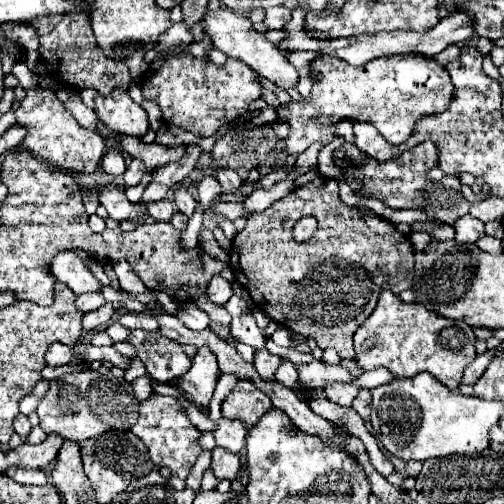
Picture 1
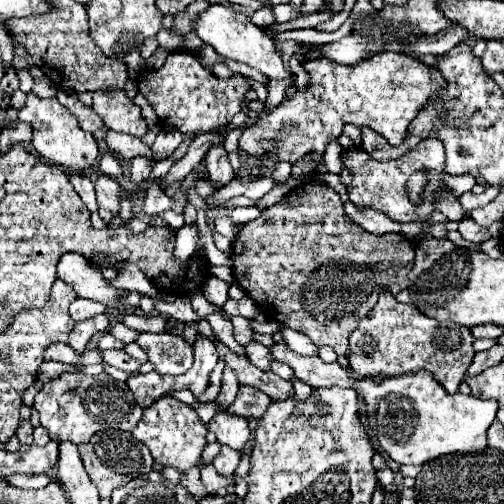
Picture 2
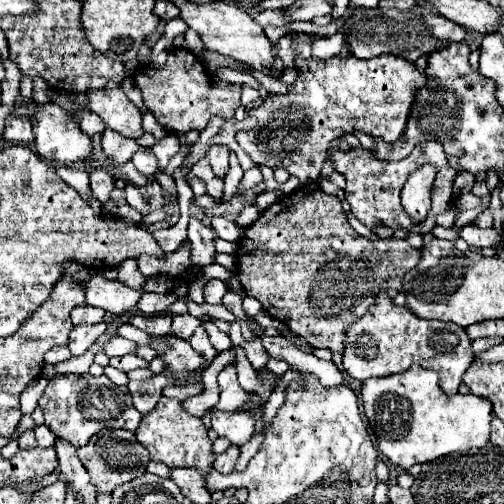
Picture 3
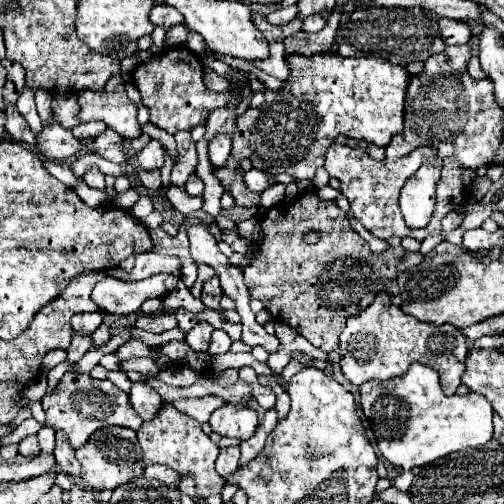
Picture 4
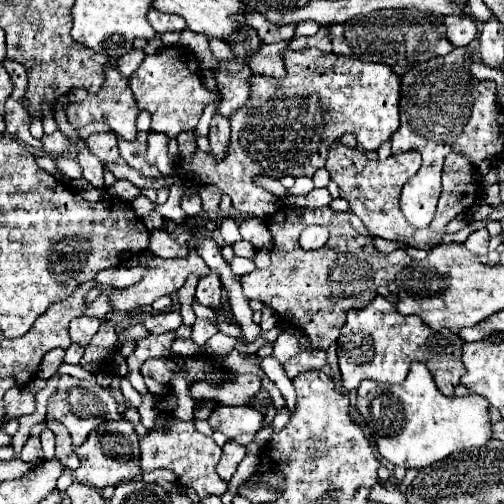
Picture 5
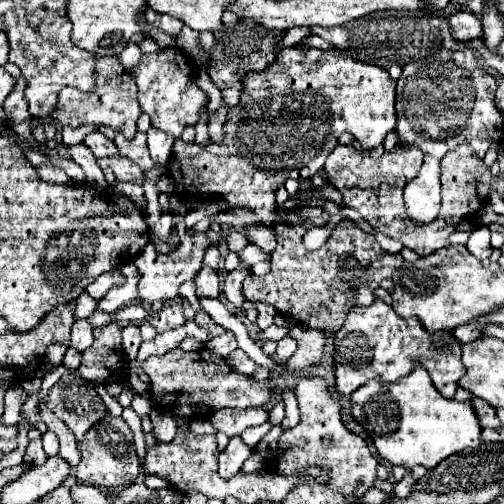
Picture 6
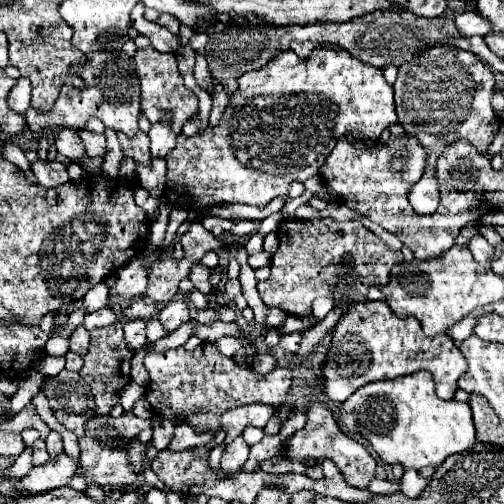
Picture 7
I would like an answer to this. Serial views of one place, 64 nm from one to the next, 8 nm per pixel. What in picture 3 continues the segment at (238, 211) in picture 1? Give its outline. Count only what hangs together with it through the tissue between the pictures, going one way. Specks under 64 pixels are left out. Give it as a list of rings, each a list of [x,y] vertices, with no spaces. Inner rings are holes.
[[[248,206],[248,208],[238,216],[238,226],[244,228],[244,226],[256,222],[256,220],[260,218],[260,214],[262,214],[262,210],[260,210],[258,206]]]

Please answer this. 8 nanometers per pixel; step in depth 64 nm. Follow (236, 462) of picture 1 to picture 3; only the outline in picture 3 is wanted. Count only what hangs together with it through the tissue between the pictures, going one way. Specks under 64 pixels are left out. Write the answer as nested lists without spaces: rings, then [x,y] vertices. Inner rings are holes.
[[[230,446],[226,452],[218,454],[216,456],[216,462],[214,462],[214,468],[222,474],[230,474],[234,470],[234,464],[236,464],[236,458],[238,458],[238,446]]]

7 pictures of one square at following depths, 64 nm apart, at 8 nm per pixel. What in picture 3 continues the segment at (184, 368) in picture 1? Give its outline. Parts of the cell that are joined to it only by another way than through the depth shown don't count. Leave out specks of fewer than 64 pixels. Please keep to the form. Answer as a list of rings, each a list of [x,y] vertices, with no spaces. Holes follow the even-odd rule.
[[[182,338],[156,340],[152,342],[152,346],[158,348],[160,356],[168,362],[166,370],[206,370],[210,366],[210,362],[204,364],[204,358],[200,358],[198,352],[194,352],[190,344]],[[166,346],[168,346],[168,352],[164,352]]]

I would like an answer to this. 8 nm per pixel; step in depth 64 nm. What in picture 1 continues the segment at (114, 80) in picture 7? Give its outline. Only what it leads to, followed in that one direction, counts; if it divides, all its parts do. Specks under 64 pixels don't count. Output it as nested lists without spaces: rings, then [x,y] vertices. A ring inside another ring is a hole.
[[[116,90],[112,96],[96,96],[94,112],[112,132],[128,136],[144,136],[148,132],[148,114],[132,102],[126,90]]]

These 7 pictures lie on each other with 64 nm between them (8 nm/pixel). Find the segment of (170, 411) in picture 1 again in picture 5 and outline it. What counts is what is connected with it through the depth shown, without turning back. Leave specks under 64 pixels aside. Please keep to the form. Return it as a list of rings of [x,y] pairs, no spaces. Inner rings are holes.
[[[172,418],[168,430],[154,426],[154,430],[150,430],[146,436],[140,438],[140,466],[142,466],[142,470],[150,472],[156,468],[168,468],[178,478],[178,484],[194,488],[200,498],[206,498],[212,494],[222,496],[228,490],[228,482],[224,482],[216,472],[218,460],[220,460],[220,446],[212,438],[200,434],[194,428],[194,420],[180,422],[180,420]]]

